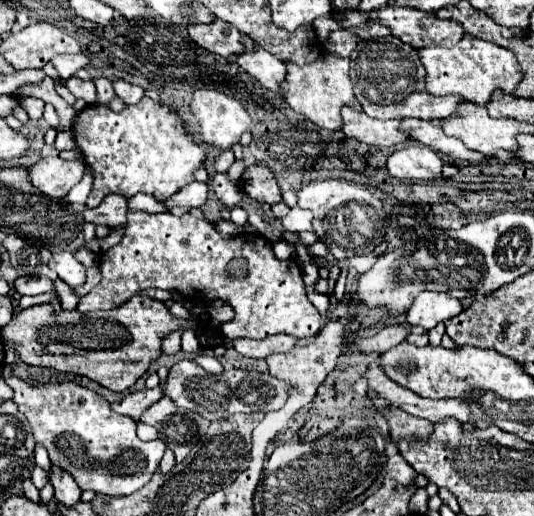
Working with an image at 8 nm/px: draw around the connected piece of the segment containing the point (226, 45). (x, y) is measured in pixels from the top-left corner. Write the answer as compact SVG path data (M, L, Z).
M213 19L209 25L189 25L187 27L191 41L195 41L199 47L217 53L221 57L229 57L233 53L241 53L245 47L241 45L241 33L237 31L237 27L221 21L221 19Z

